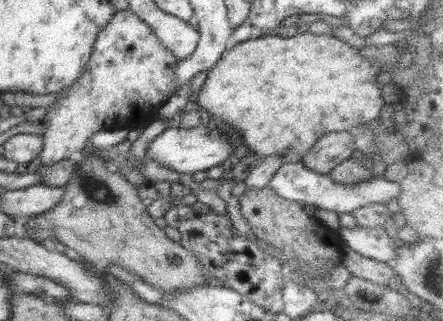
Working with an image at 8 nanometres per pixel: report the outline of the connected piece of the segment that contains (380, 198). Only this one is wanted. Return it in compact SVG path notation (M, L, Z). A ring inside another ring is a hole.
M284 161L268 180L268 188L288 201L301 202L302 205L305 203L314 205L326 211L335 211L337 214L351 213L355 209L368 205L383 206L390 199L400 195L399 184L380 176L372 177L362 183L354 183L354 185L340 185L340 183L334 183L326 174L318 174L306 169L300 161L293 163Z

